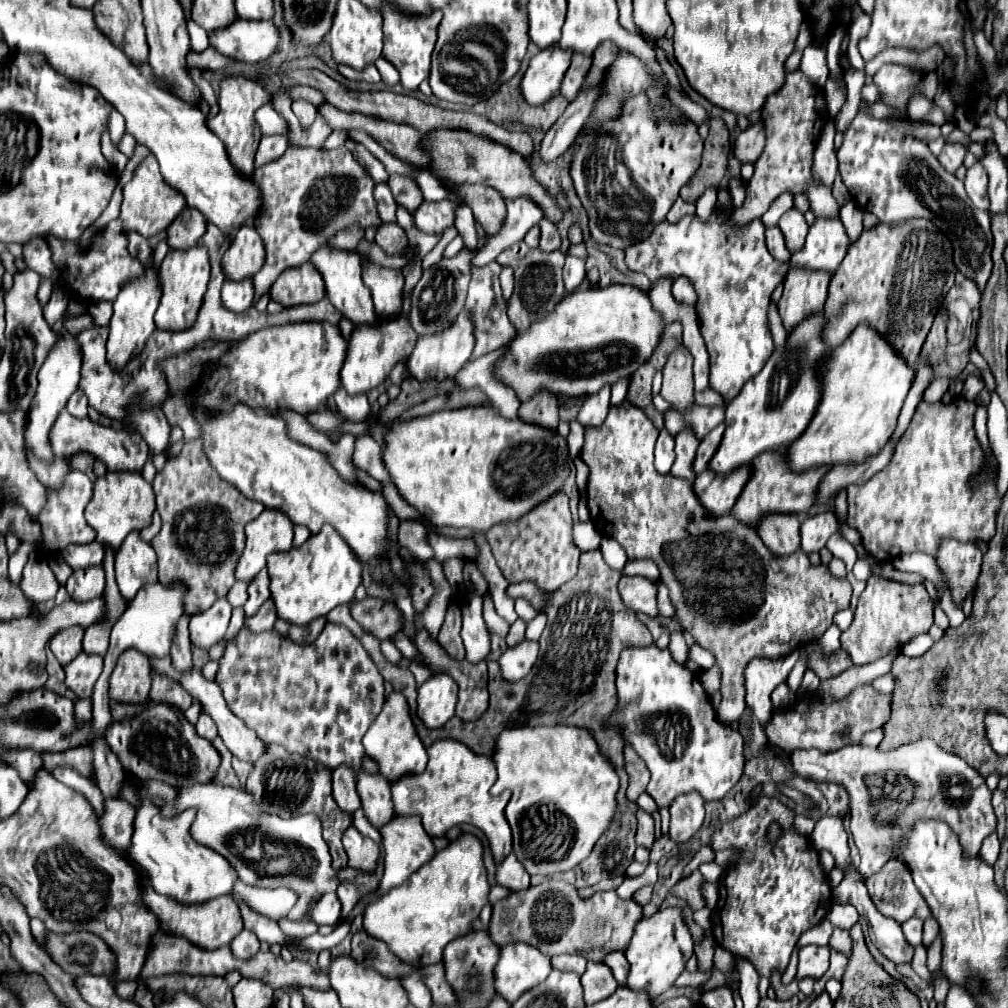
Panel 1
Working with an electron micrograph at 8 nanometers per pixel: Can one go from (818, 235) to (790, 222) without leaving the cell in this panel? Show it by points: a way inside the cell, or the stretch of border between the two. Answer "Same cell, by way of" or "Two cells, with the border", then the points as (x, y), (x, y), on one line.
Two cells, with the border (791, 254), (797, 253), (798, 251), (801, 251), (803, 249), (809, 231), (809, 226)

